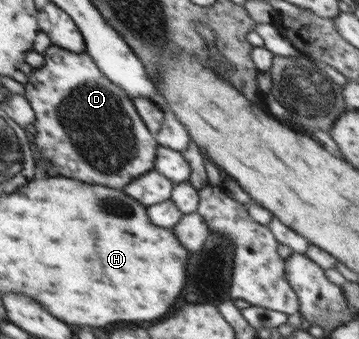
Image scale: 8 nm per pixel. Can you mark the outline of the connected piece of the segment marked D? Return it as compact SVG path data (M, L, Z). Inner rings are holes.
M51 45L45 54L44 66L30 70L32 76L24 84L24 96L36 116L31 127L35 135L32 145L36 162L52 164L54 172L48 172L50 176L70 176L86 184L102 184L120 190L132 180L152 171L159 145L140 119L131 98L100 72L88 53L70 52Z

